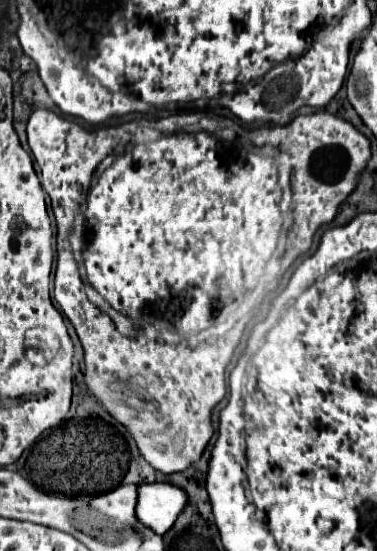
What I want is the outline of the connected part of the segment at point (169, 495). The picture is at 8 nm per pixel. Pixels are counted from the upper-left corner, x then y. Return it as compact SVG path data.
M142 483L138 485L136 501L136 521L150 527L154 533L162 535L176 521L176 513L184 509L186 495L170 483Z

